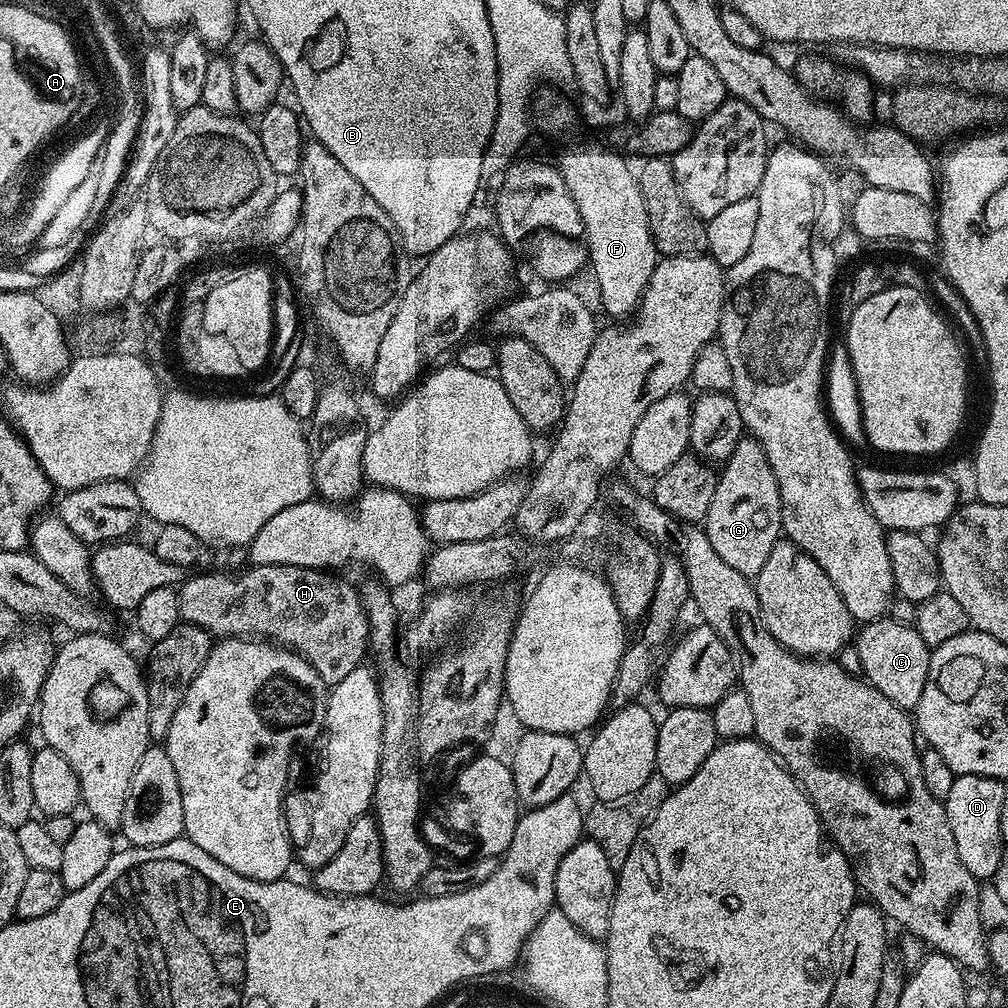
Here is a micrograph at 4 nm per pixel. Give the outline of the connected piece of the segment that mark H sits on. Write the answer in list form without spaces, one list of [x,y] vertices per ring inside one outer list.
[[[252,564],[248,566],[245,572],[204,572],[201,576],[192,574],[178,588],[180,619],[183,623],[196,624],[199,628],[204,628],[216,638],[227,638],[229,636],[238,636],[241,638],[271,638],[273,641],[279,642],[281,645],[287,646],[289,649],[295,650],[300,655],[305,656],[314,666],[314,670],[318,670],[318,674],[324,680],[325,685],[331,686],[342,682],[342,678],[346,678],[346,674],[350,674],[356,668],[361,667],[363,660],[360,659],[363,658],[364,652],[366,656],[370,648],[368,643],[368,619],[366,618],[364,604],[360,600],[357,585],[355,583],[352,585],[350,581],[343,580],[342,577],[336,575],[340,574],[333,574],[331,571],[318,568],[282,566],[281,564]]]

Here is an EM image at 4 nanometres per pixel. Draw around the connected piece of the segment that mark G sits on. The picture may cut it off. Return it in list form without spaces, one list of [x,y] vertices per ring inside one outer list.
[[[751,438],[740,439],[721,468],[724,469],[719,469],[714,498],[710,498],[710,510],[704,515],[702,527],[710,538],[710,546],[714,546],[722,562],[726,562],[733,570],[738,570],[738,574],[755,578],[766,563],[766,558],[770,558],[770,550],[774,550],[777,540],[782,536],[780,487],[766,458],[766,450],[762,450],[758,441]]]

